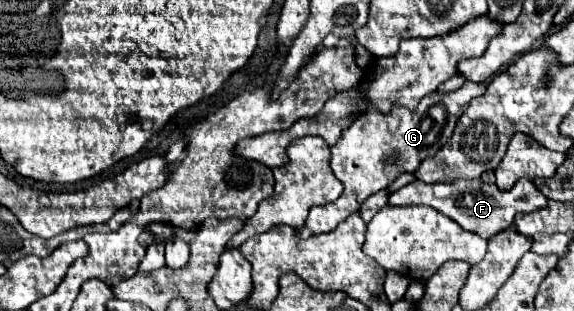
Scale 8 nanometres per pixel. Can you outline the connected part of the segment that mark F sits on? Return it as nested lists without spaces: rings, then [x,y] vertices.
[[[415,179],[389,197],[389,205],[429,205],[457,221],[465,231],[479,233],[483,239],[489,239],[491,235],[511,227],[517,213],[531,213],[545,207],[545,203],[545,195],[541,195],[529,179],[519,179],[509,191],[499,191],[493,183],[485,183],[481,179],[453,183],[421,183],[419,179]]]

